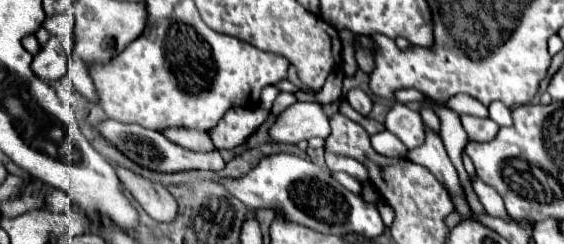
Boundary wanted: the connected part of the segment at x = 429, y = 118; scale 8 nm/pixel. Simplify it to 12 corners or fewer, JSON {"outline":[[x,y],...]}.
{"outline":[[422,105],[420,115],[434,131],[440,131],[440,119],[430,107]]}

